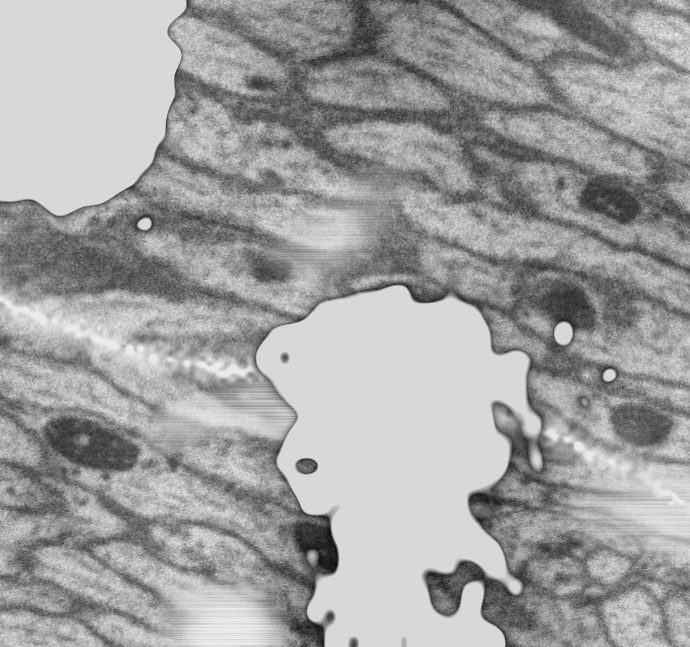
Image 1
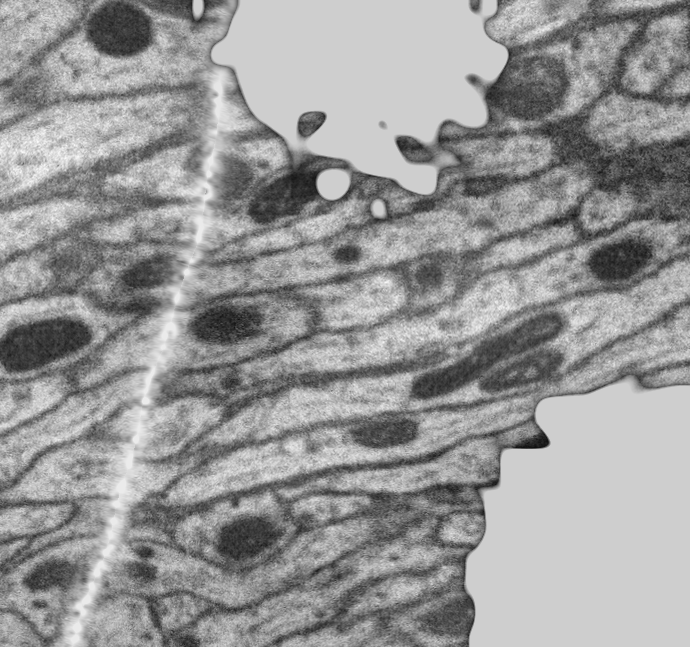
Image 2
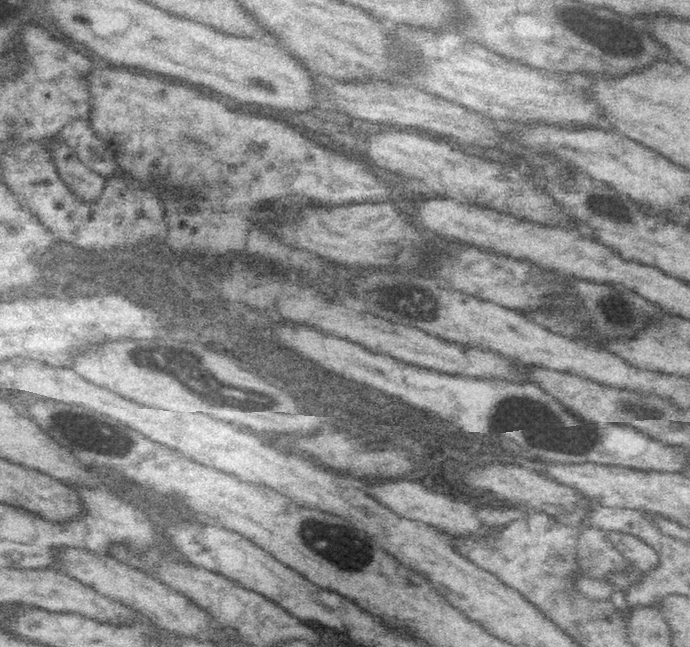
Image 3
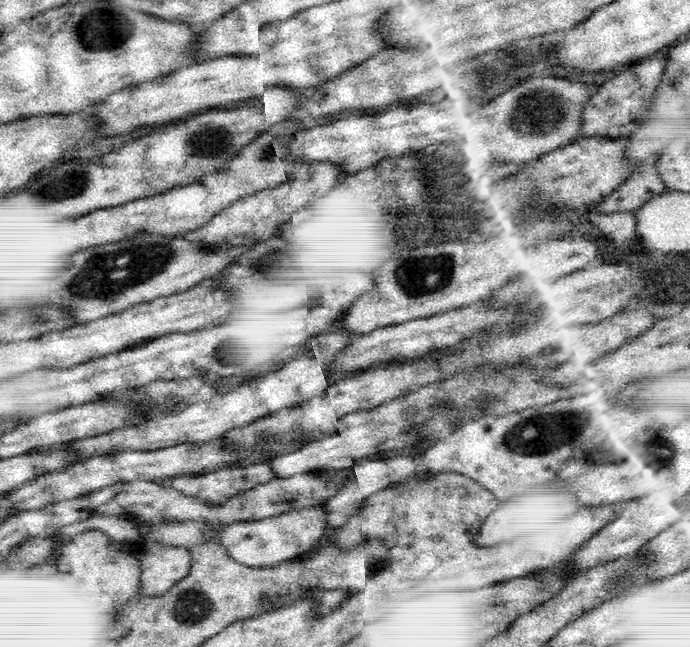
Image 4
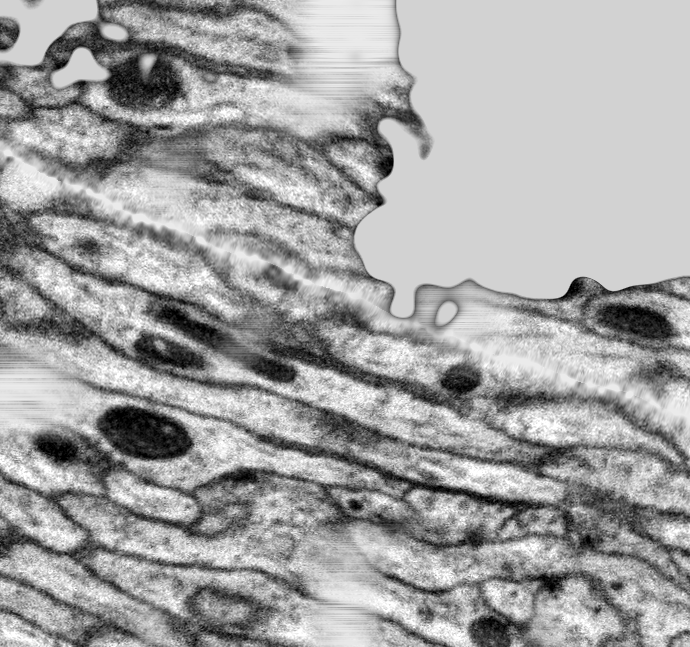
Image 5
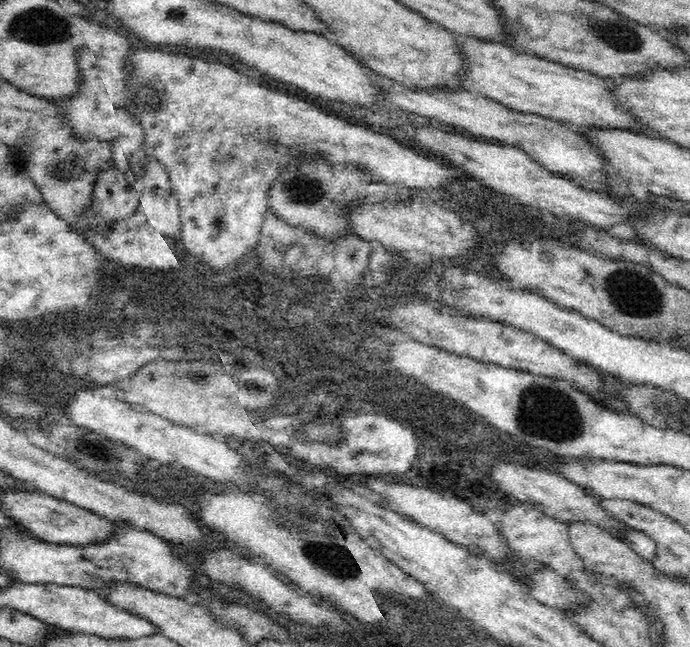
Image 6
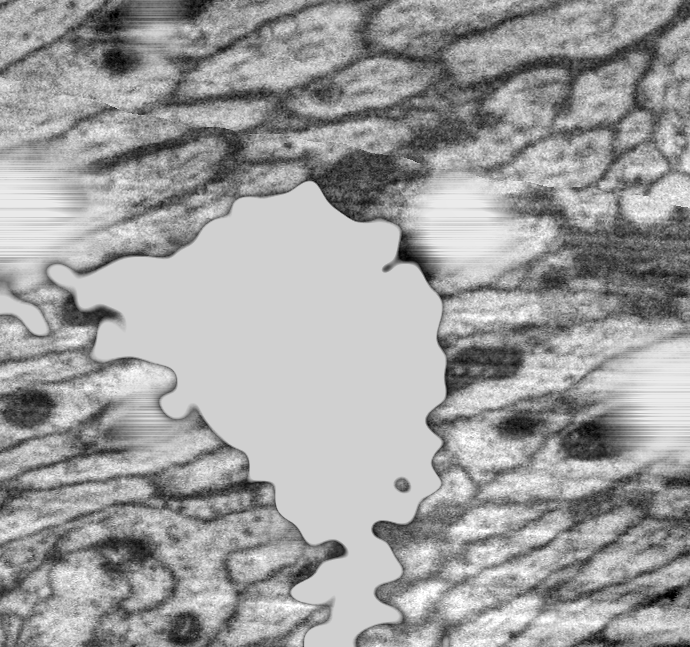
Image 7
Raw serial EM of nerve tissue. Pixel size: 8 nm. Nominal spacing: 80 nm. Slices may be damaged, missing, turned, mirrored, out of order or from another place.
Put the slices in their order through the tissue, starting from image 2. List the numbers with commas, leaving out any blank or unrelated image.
2, 5, 4, 7, 1, 3, 6

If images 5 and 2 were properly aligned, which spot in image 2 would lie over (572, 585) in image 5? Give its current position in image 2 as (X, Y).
(110, 591)

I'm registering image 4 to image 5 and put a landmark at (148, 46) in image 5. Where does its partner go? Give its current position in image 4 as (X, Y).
(531, 74)

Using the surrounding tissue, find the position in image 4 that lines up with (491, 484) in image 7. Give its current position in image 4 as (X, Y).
(503, 495)

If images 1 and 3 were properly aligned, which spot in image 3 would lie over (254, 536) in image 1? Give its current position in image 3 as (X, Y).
(258, 530)

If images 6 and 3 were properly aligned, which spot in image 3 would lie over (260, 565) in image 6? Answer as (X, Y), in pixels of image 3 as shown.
(266, 555)

